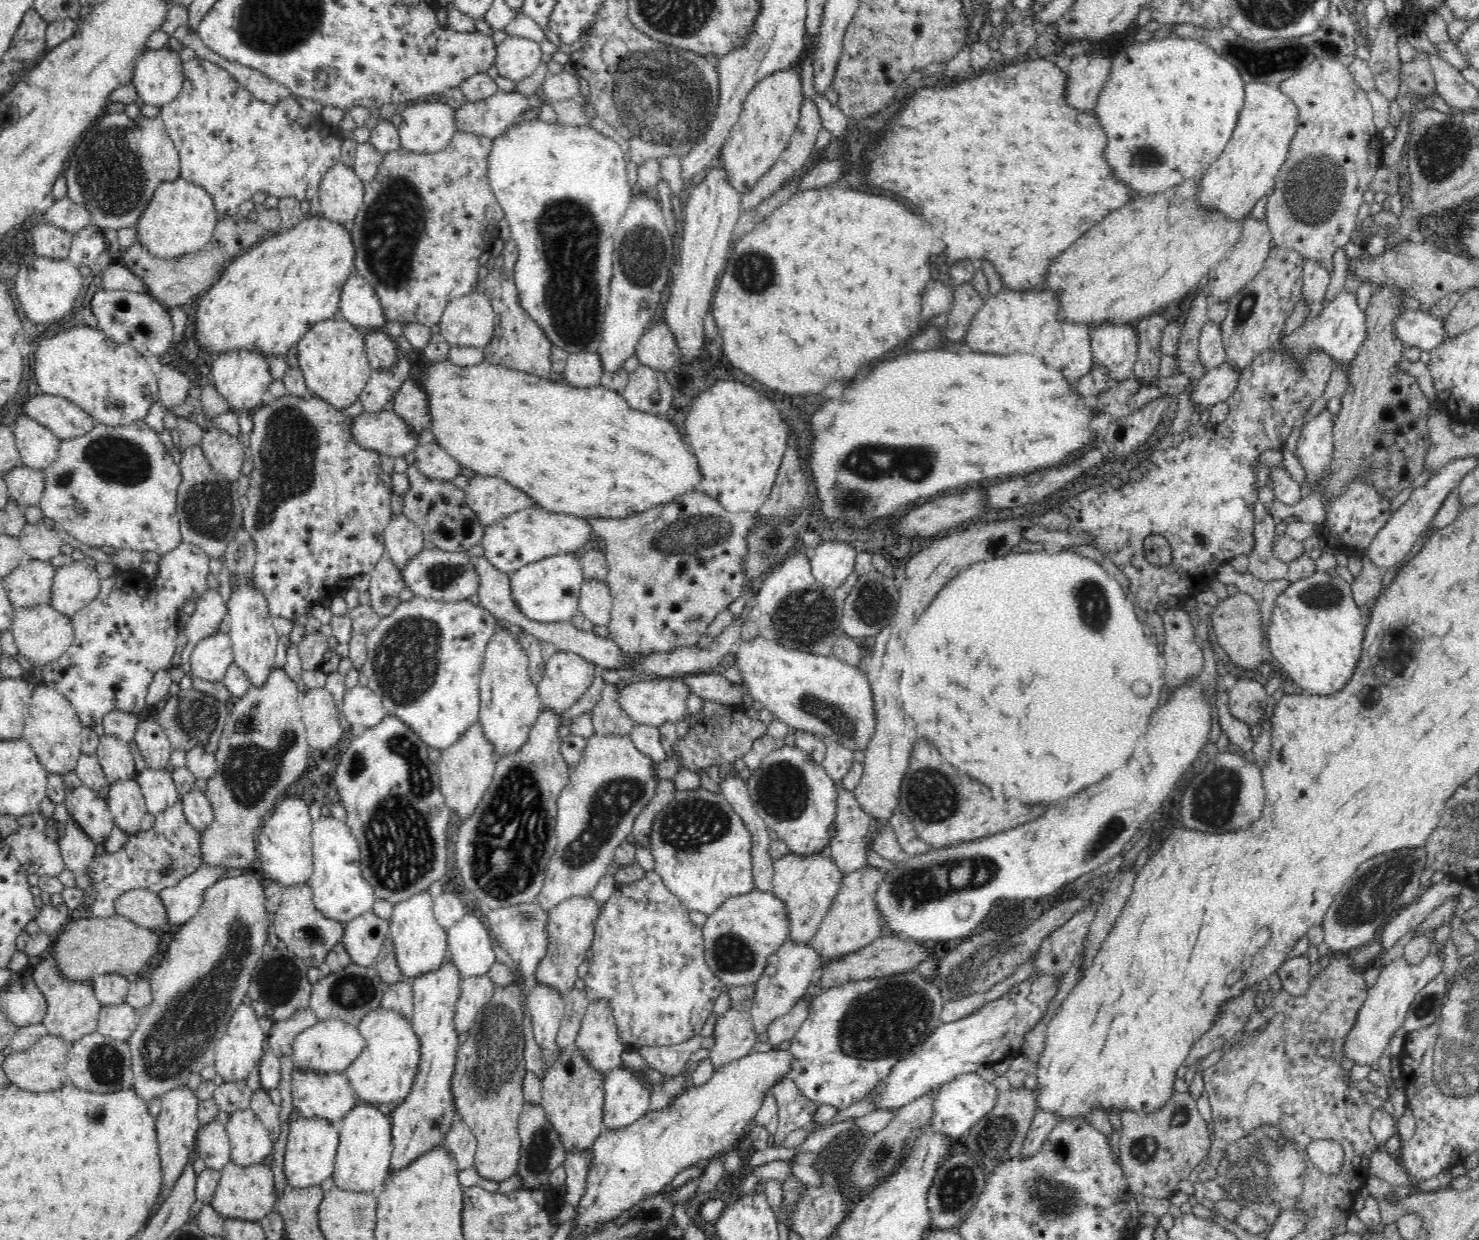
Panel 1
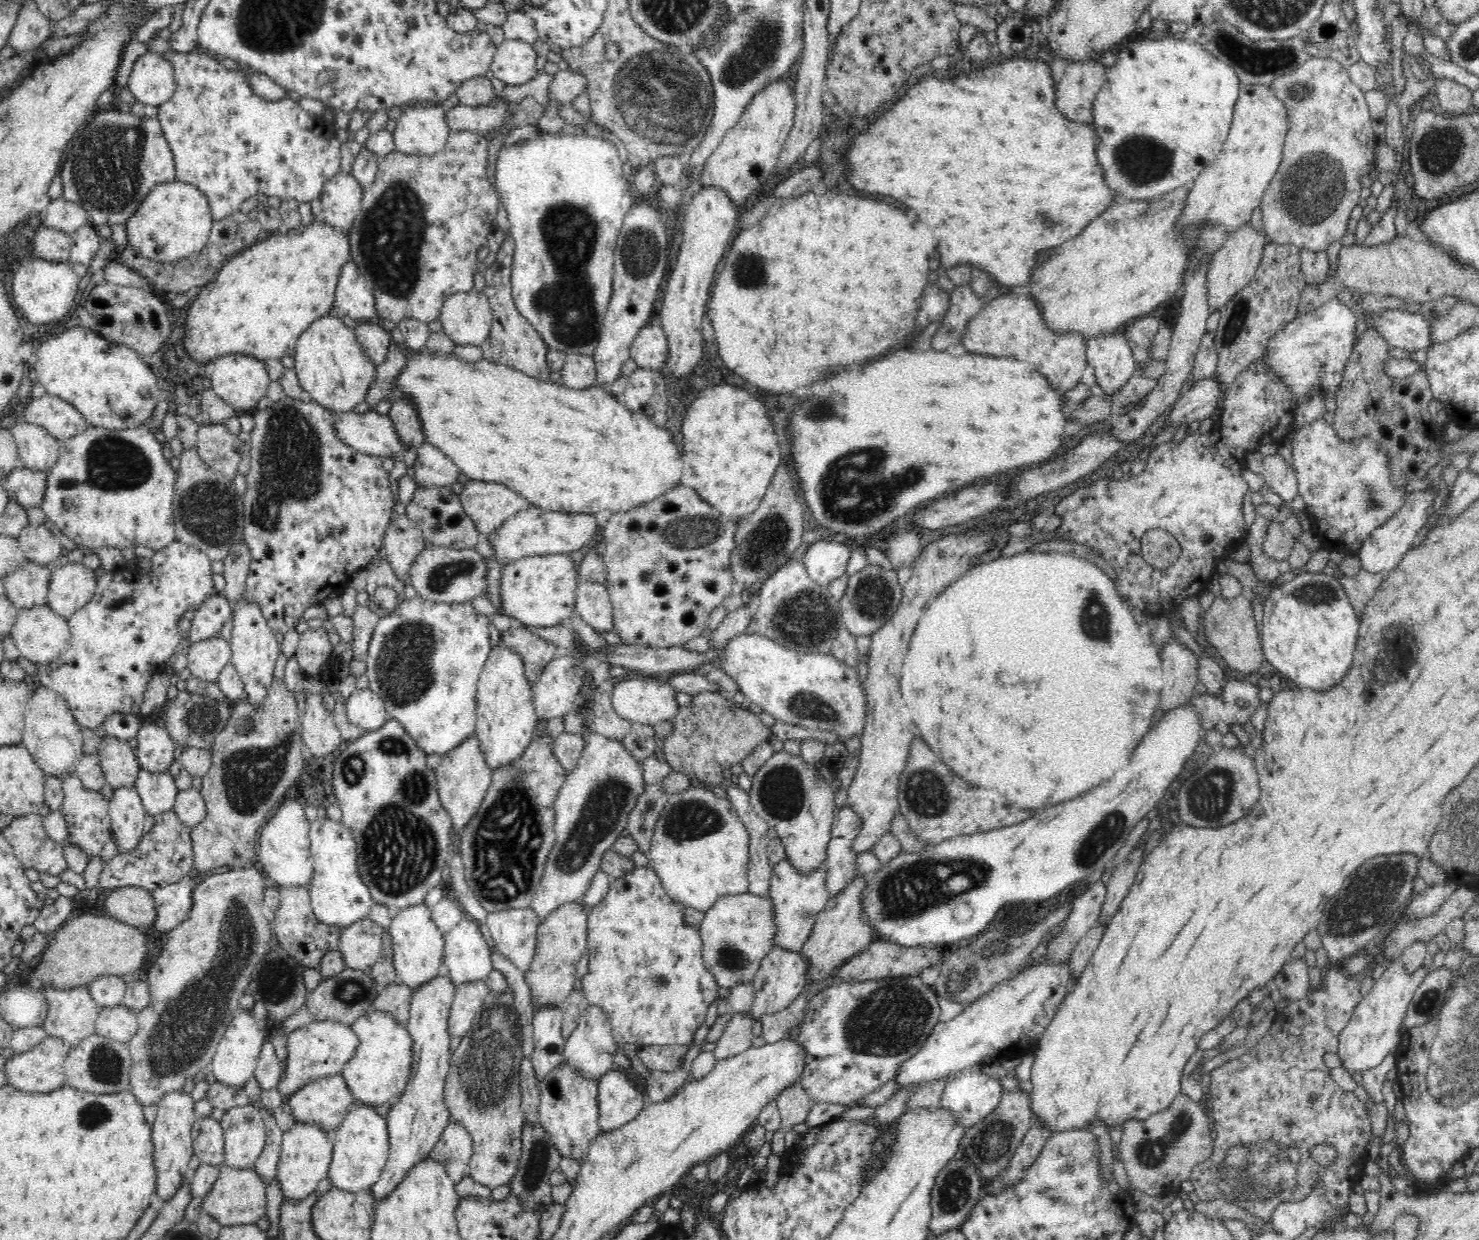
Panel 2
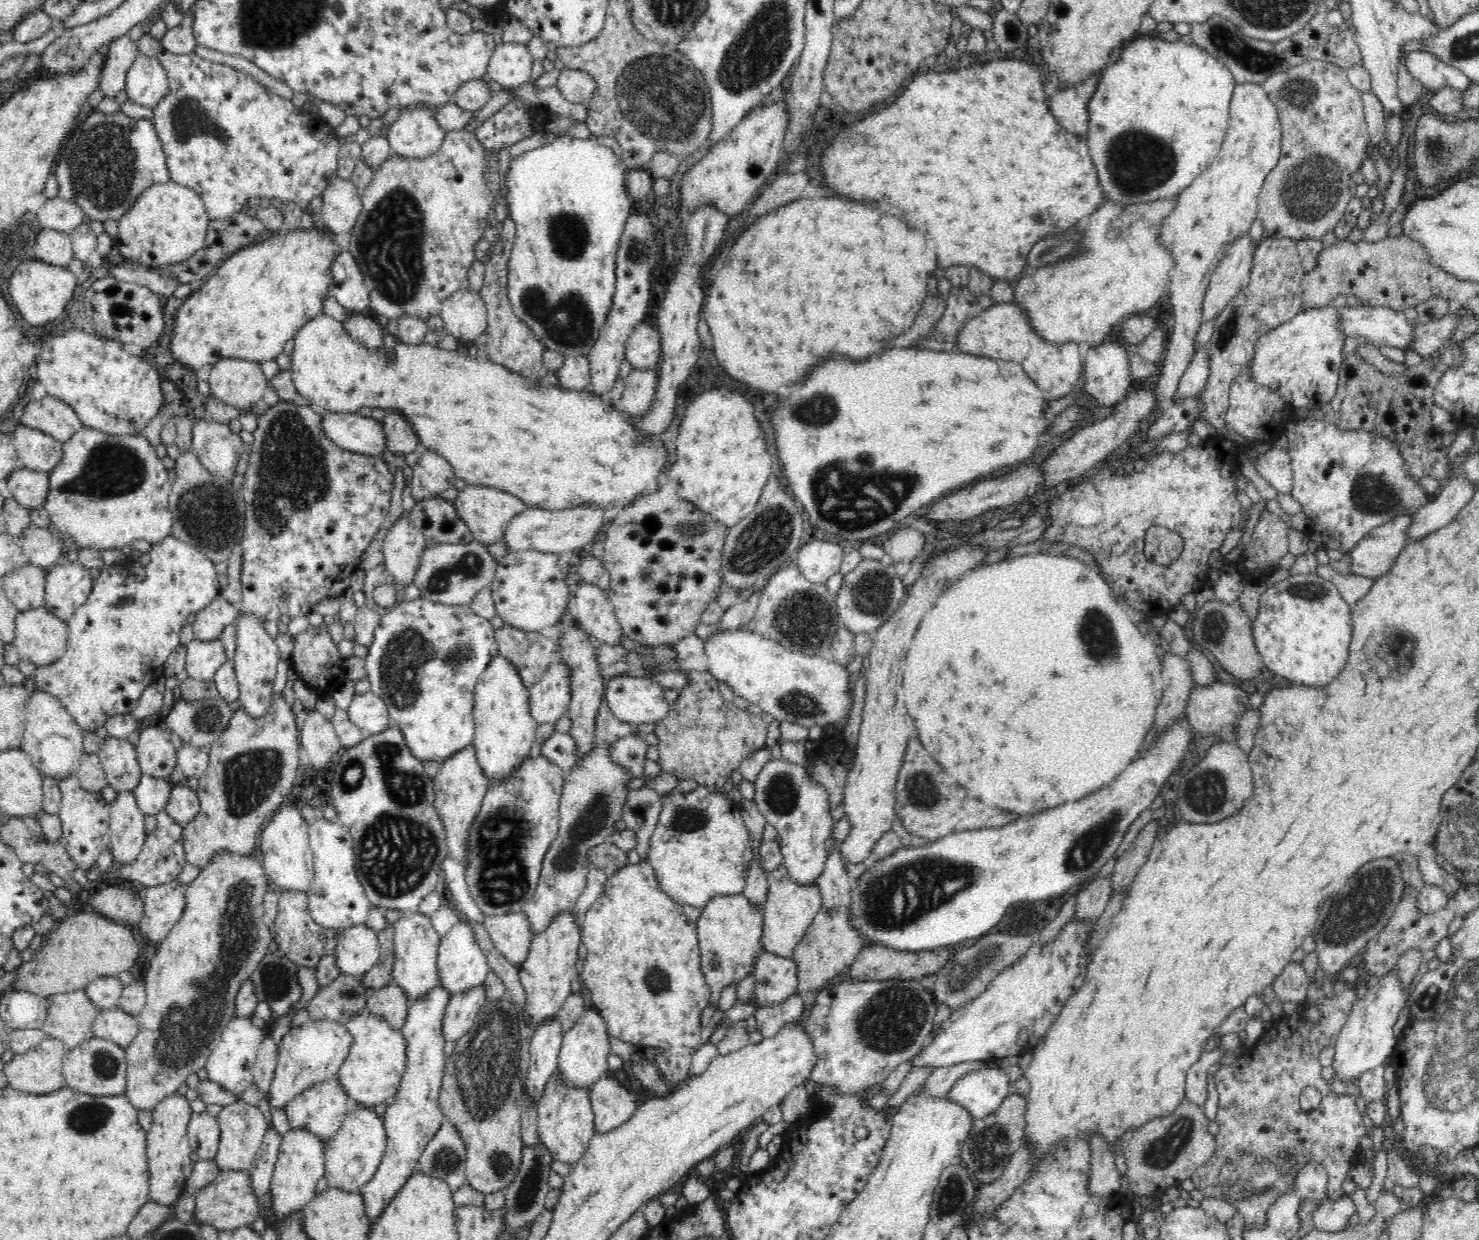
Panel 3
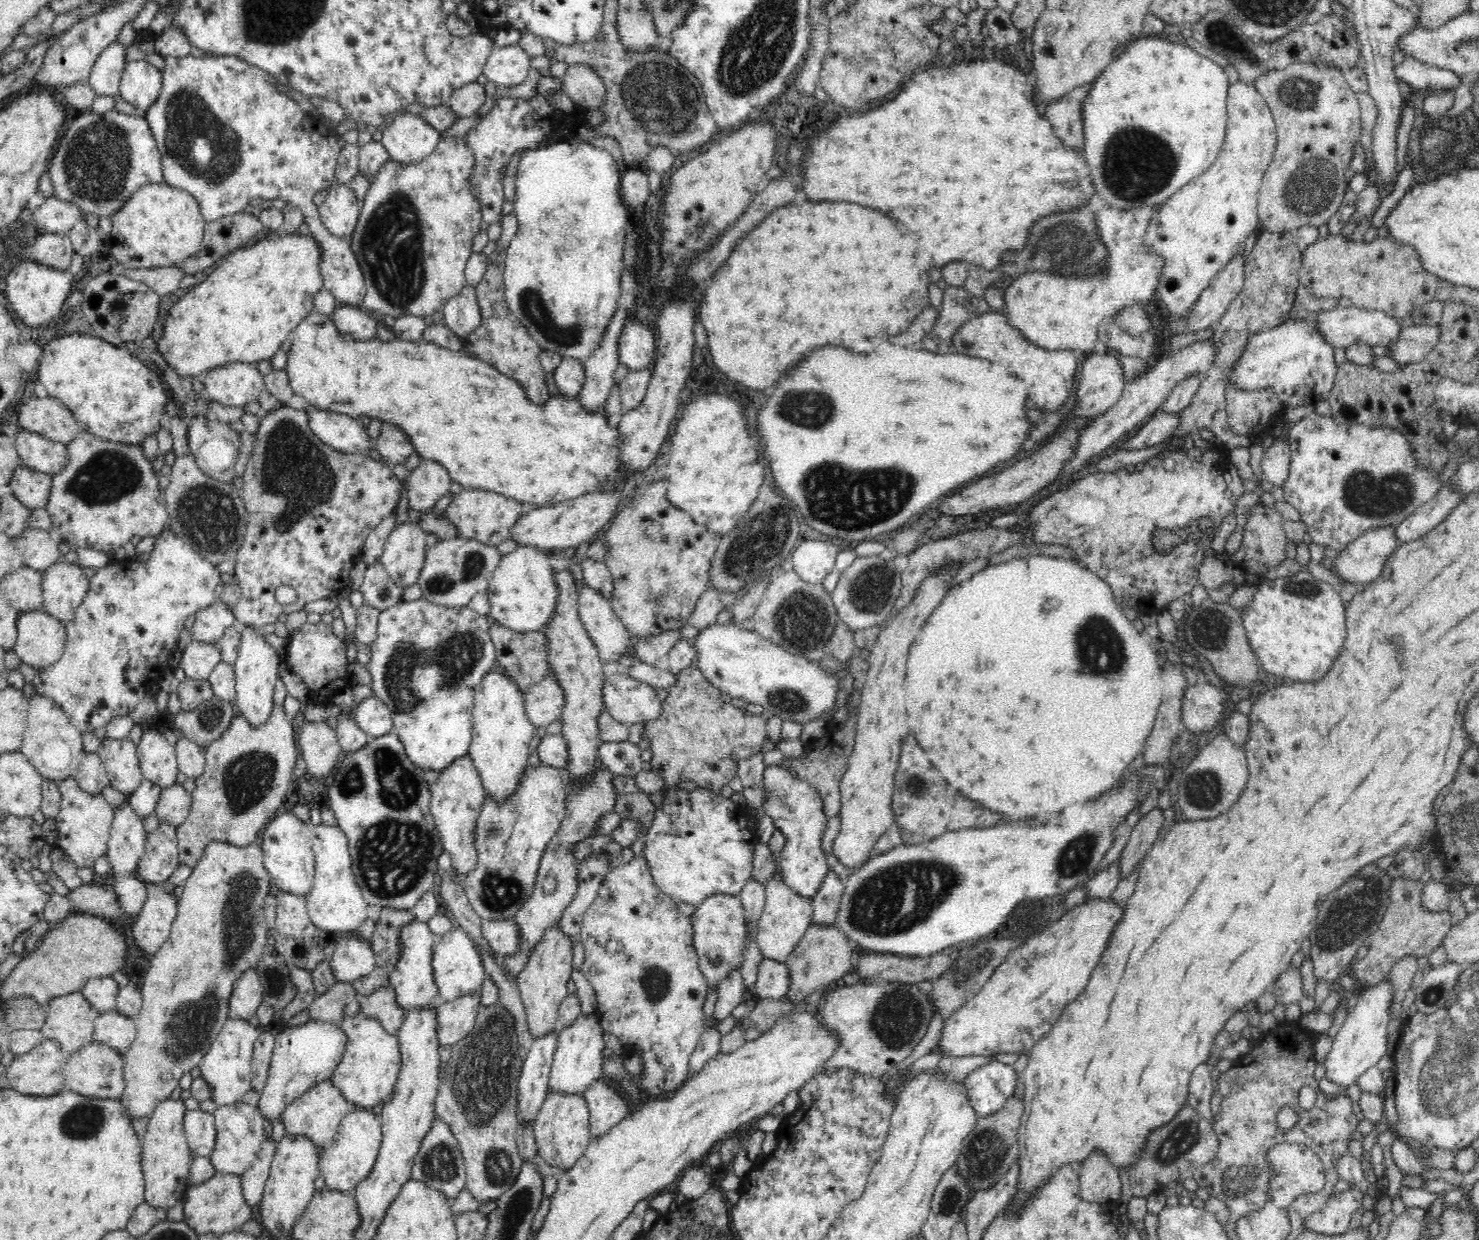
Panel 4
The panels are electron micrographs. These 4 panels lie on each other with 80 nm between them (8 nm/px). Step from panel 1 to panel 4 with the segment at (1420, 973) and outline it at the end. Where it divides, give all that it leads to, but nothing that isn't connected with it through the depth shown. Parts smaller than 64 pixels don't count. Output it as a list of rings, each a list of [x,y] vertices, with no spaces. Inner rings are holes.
[[[1386,978],[1362,992],[1356,1006],[1350,1010],[1348,1018],[1332,1039],[1331,1050],[1322,1065],[1326,1067],[1325,1077],[1340,1086],[1357,1082],[1359,1076],[1368,1068],[1376,1065],[1388,1048],[1388,1022],[1391,1018],[1392,983]]]

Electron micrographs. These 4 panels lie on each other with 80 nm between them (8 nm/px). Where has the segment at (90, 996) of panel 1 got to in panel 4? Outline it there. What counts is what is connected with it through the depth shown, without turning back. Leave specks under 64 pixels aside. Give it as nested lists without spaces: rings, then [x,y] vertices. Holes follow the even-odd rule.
[[[81,991],[52,998],[46,1005],[46,1020],[41,1028],[44,1038],[54,1038],[65,1053],[71,1054],[93,1041],[94,1019],[98,1015]]]

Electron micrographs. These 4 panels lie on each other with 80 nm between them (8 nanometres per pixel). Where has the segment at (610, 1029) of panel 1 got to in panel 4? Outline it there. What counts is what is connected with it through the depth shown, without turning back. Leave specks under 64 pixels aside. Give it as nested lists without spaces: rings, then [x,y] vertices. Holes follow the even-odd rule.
[[[597,1013],[580,1015],[570,1026],[559,1026],[556,1052],[548,1074],[548,1088],[560,1093],[583,1093],[591,1084],[602,1078],[604,1060],[604,1030]]]

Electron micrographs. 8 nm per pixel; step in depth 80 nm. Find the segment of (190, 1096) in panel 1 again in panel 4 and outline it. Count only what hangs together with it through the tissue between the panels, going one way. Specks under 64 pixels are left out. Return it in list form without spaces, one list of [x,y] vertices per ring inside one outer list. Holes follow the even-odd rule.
[[[181,1097],[163,1100],[151,1112],[146,1134],[141,1138],[140,1164],[145,1182],[145,1202],[154,1208],[173,1208],[185,1199],[185,1193],[190,1187],[189,1172],[193,1158],[183,1128],[186,1112],[187,1108]]]

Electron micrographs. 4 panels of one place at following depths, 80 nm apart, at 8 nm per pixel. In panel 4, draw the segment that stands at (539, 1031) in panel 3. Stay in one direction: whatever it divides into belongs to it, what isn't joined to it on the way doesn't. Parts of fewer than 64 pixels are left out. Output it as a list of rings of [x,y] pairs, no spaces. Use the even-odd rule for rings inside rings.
[[[557,1030],[536,1037],[530,1050],[521,1058],[520,1074],[516,1084],[518,1093],[518,1122],[532,1124],[548,1092],[548,1074],[552,1056],[556,1052]]]

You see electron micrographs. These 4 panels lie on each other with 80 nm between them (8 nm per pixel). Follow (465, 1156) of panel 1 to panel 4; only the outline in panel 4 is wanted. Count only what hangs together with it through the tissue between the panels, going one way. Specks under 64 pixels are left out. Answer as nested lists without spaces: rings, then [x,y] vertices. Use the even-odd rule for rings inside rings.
[[[436,1118],[430,1132],[424,1136],[424,1140],[420,1144],[419,1153],[414,1157],[410,1179],[422,1181],[422,1183],[430,1185],[431,1188],[442,1192],[447,1200],[454,1200],[465,1188],[465,1170],[465,1160],[460,1145],[458,1145],[458,1139],[454,1136],[448,1124],[440,1118]]]

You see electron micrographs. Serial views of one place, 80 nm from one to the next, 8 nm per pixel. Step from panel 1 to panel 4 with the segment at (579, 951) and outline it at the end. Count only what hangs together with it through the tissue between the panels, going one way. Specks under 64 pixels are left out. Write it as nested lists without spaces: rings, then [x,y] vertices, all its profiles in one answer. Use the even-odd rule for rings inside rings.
[[[556,924],[531,948],[525,967],[516,975],[519,993],[527,1014],[528,1029],[534,1039],[559,1027],[559,1007],[567,997],[566,983],[572,974],[572,939]]]

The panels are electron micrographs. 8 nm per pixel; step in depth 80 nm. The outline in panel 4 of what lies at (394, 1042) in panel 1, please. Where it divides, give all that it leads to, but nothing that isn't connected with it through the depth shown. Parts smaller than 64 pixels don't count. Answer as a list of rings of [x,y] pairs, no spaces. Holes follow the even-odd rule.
[[[358,1013],[358,1016],[346,1017],[339,1024],[340,1028],[346,1033],[348,1042],[344,1050],[344,1056],[336,1070],[332,1072],[330,1081],[346,1100],[354,1102],[357,1108],[366,1108],[380,1104],[394,1092],[398,1072],[400,1072],[400,1041],[396,1035],[390,1035],[380,1024],[378,1019]]]

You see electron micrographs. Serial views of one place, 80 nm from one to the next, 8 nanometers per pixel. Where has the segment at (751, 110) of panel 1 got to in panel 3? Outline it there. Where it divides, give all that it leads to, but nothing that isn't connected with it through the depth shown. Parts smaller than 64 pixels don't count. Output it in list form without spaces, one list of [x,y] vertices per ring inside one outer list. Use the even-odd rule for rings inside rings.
[[[783,90],[757,104],[718,144],[681,178],[680,218],[684,221],[696,207],[714,205],[728,220],[737,222],[752,200],[774,176],[782,144],[789,127],[788,102],[782,101]]]

